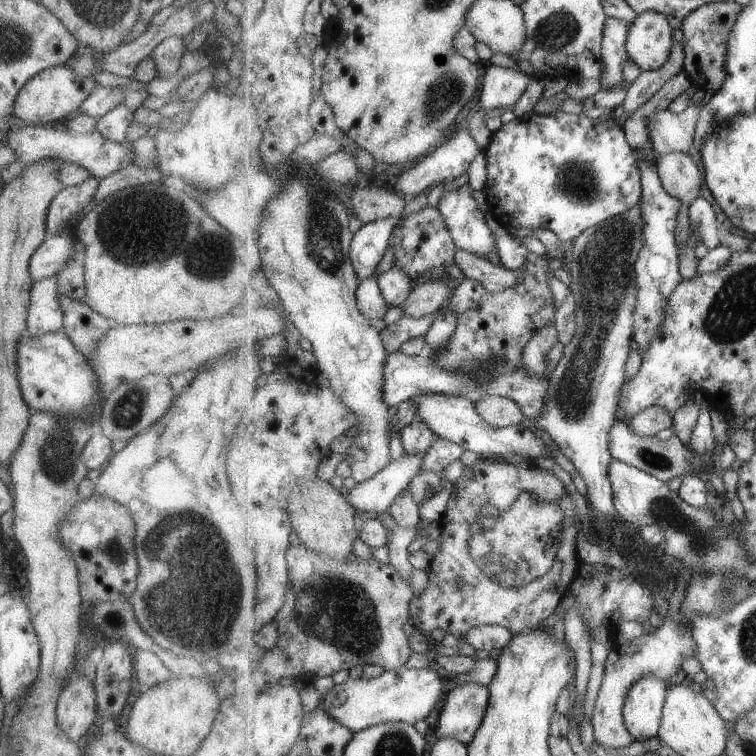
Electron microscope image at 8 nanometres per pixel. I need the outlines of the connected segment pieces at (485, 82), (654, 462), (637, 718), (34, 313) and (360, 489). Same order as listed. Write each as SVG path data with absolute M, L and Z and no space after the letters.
M490 64L482 77L479 101L486 112L507 108L512 110L532 82L521 69L504 68Z
M620 420L611 428L610 451L613 459L636 466L663 480L663 482L677 477L684 478L686 475L693 475L693 472L701 470L703 466L706 467L705 470L711 466L711 462L707 457L696 455L678 434L673 434L669 440L661 441L657 437L637 434L635 430L631 430L630 426Z
M651 672L629 688L623 712L635 740L646 741L658 736L671 683Z
M56 276L43 277L29 289L29 306L26 316L26 336L41 336L62 328L62 312L59 308Z
M404 451L401 458L385 466L373 478L356 484L351 494L346 495L347 500L360 513L375 512L378 515L385 512L393 504L393 500L409 488L411 480L423 473L425 458L423 454L411 456Z

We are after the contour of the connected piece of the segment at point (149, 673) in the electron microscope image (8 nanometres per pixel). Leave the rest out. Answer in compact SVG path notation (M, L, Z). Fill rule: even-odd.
M135 649L135 664L132 667L135 670L137 678L142 689L161 684L169 678L172 672L157 658L156 654L143 649Z

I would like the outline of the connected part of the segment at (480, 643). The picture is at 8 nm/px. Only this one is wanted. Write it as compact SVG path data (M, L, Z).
M474 626L461 642L467 642L474 649L487 650L495 654L507 648L513 636L514 634L503 626Z

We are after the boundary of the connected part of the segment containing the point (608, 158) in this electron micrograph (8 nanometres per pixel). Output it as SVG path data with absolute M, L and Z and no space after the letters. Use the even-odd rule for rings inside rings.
M542 109L525 116L515 116L494 133L485 151L488 168L485 191L490 202L491 220L497 228L509 231L513 226L517 230L541 228L555 232L562 241L576 240L593 225L623 214L642 202L642 170L639 158L629 144L624 126L618 125L611 112L595 119L560 110L557 113L548 113Z

